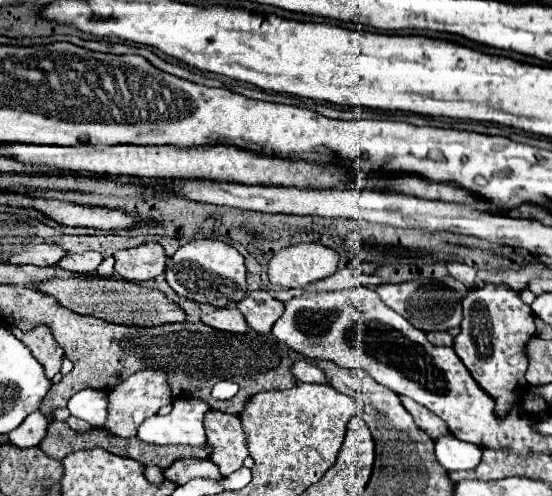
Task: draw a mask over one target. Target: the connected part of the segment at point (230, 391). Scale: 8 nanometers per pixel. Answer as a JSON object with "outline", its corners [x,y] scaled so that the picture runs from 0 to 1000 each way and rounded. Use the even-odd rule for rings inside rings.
{"outline":[[[402,766],[395,770],[382,790],[382,798],[397,806],[418,804],[433,786],[433,778],[418,768]]]}

